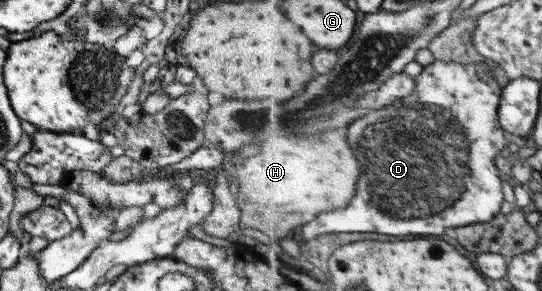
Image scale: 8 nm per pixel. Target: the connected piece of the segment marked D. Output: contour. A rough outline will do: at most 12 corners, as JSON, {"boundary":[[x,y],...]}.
{"boundary":[[435,60],[346,129],[356,199],[298,230],[442,235],[507,199],[503,88]]}

